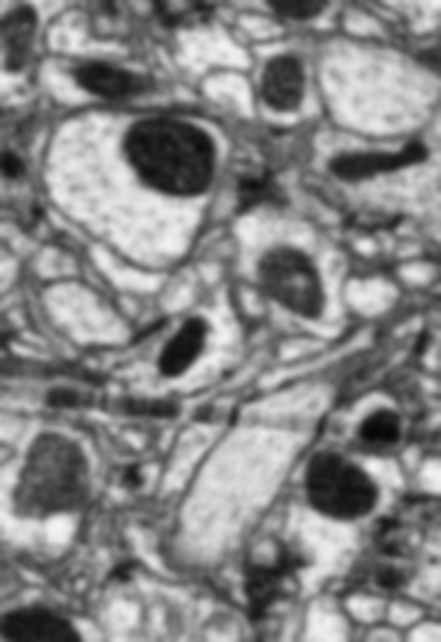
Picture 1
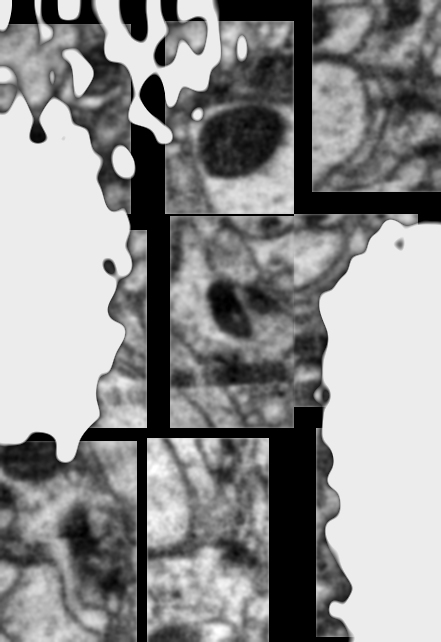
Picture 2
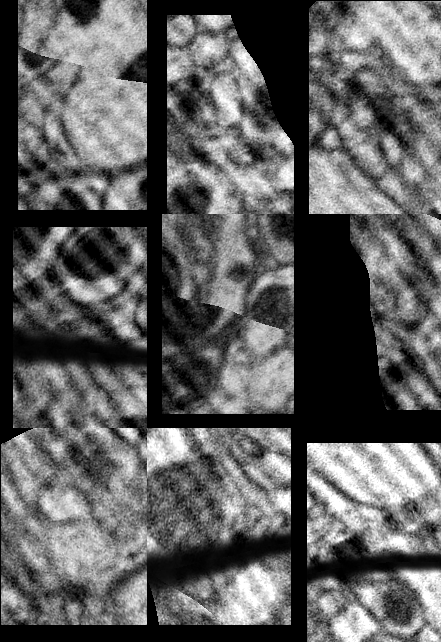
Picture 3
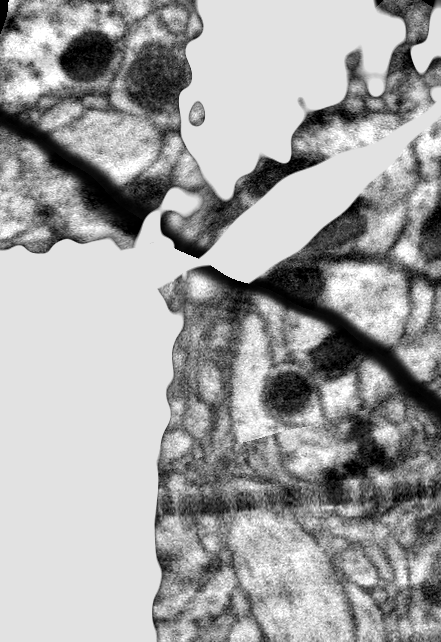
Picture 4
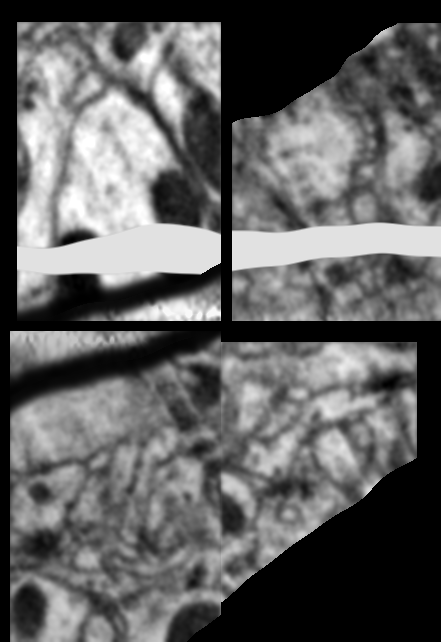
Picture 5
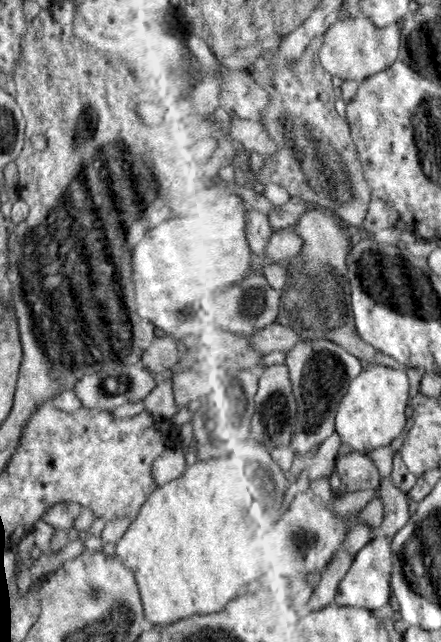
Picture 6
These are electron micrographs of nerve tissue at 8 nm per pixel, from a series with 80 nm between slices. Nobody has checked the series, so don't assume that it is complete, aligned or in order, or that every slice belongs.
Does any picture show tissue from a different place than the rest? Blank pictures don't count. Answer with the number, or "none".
6

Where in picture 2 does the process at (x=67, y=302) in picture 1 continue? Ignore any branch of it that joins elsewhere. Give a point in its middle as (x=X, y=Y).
(x=300, y=259)

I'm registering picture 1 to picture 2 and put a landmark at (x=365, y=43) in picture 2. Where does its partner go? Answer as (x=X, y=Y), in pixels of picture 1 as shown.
(x=54, y=97)

